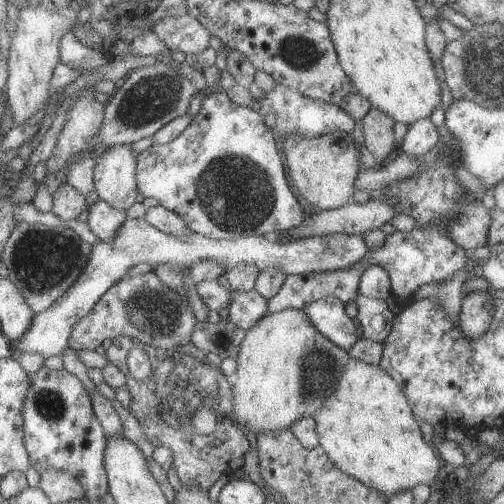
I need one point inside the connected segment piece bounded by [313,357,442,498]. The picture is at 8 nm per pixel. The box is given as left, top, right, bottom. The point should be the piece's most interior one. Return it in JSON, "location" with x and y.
{"location":[368,428]}

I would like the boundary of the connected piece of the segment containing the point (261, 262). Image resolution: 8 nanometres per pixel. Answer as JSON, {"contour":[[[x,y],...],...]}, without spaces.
{"contour":[[[146,218],[127,219],[108,241],[99,240],[94,244],[88,265],[83,269],[79,278],[67,289],[61,299],[57,299],[47,310],[38,312],[34,324],[25,336],[13,342],[17,350],[23,353],[41,353],[46,359],[51,356],[62,357],[65,350],[70,348],[71,335],[75,325],[85,318],[101,297],[122,278],[127,272],[146,262],[155,268],[167,262],[191,266],[197,261],[215,259],[222,262],[227,270],[235,268],[241,263],[256,264],[262,271],[270,268],[282,268],[288,275],[302,275],[305,273],[320,273],[351,268],[353,264],[362,263],[367,258],[371,248],[367,246],[364,235],[348,235],[345,233],[331,233],[318,237],[299,239],[294,243],[281,243],[271,236],[251,235],[236,241],[212,239],[201,233],[176,237],[155,228]]]}

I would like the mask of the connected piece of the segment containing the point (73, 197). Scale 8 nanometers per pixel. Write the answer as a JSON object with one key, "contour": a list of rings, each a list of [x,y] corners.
{"contour":[[[67,182],[59,185],[53,194],[51,210],[61,221],[79,220],[86,216],[91,198]]]}

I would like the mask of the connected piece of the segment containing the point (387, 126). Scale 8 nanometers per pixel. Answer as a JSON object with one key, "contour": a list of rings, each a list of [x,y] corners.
{"contour":[[[372,105],[371,110],[362,121],[364,122],[366,145],[376,156],[379,164],[385,164],[397,144],[395,130],[393,130],[396,120],[393,120],[385,111],[379,110],[377,106]]]}

